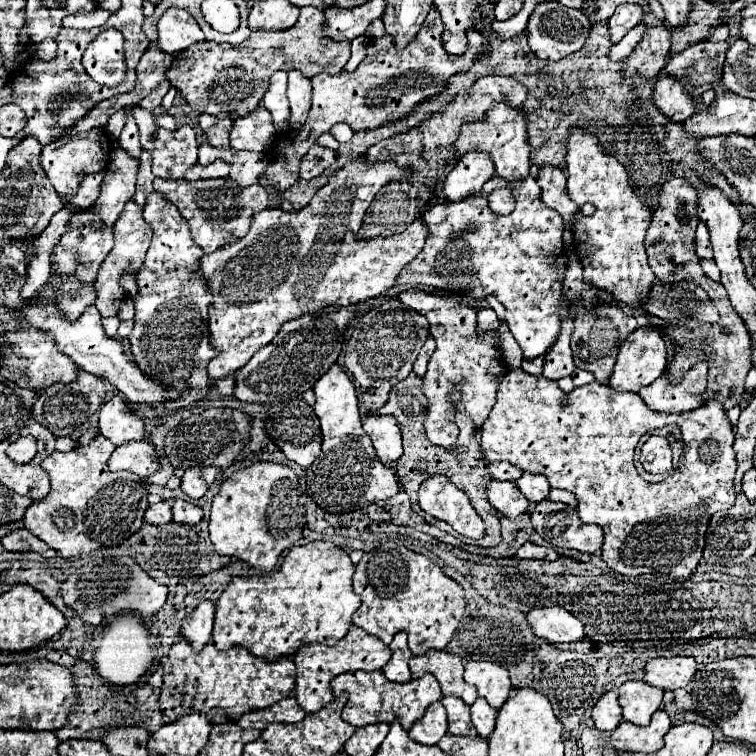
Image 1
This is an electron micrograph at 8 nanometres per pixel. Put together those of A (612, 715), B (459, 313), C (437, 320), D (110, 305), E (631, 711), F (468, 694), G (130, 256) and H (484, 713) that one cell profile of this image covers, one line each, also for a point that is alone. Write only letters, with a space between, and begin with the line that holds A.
A
B C
D G
E
F
H

